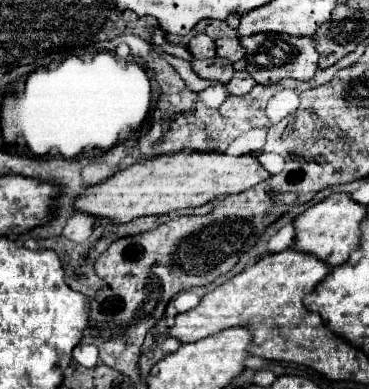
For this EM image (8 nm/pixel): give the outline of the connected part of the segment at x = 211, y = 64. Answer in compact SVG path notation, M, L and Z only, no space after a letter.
M214 56L208 60L192 60L192 68L198 76L208 78L208 80L218 80L222 84L228 84L228 80L234 76L232 62L220 56Z

